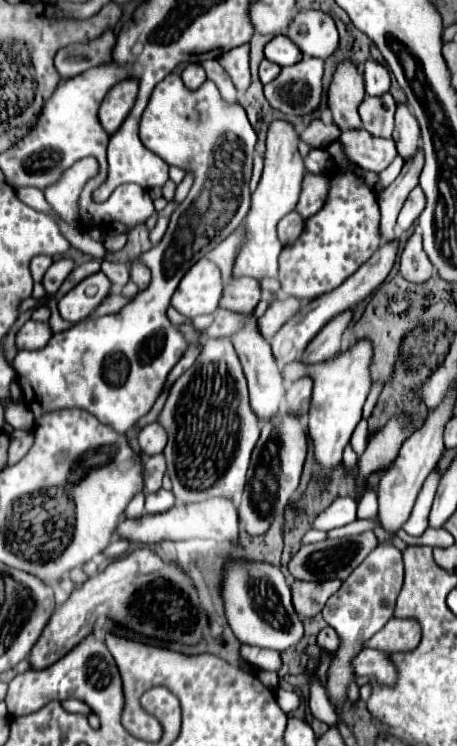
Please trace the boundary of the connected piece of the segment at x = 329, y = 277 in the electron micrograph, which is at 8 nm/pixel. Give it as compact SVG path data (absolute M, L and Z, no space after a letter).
M351 172L335 174L325 206L305 220L301 238L281 252L281 294L313 300L345 282L345 278L349 278L381 246L381 238L377 238L377 218L379 210L375 194Z

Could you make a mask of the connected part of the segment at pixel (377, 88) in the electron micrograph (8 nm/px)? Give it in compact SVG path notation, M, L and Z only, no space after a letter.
M367 60L365 62L365 90L367 96L377 96L381 98L383 94L387 94L391 88L391 78L389 78L389 70L381 64L377 64L375 60Z

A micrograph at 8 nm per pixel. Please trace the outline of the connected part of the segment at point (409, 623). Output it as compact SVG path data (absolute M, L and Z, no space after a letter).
M391 618L379 632L365 642L365 647L393 652L409 652L419 646L421 628L413 620L397 620Z

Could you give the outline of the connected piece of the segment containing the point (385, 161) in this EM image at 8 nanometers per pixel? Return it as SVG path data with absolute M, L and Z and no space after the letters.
M343 130L339 144L345 158L363 170L383 172L397 158L393 140L375 138L367 130Z

